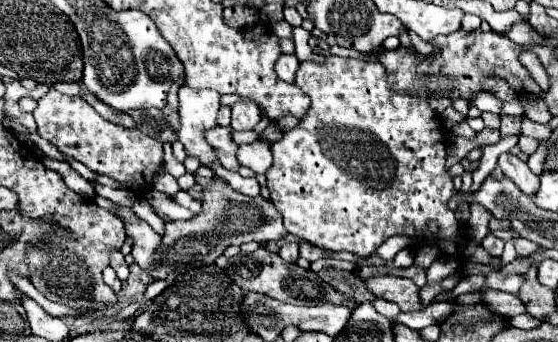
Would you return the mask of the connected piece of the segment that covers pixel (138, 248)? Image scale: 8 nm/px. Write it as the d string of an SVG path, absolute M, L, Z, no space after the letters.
M95 195L93 201L97 206L109 210L109 212L115 212L123 222L125 222L125 232L127 236L133 240L133 258L135 262L143 268L143 270L149 270L149 266L155 262L153 260L153 252L155 248L159 246L159 234L145 222L141 220L133 208L127 208L127 206L117 206L113 204L111 200L107 198L101 198L99 195Z

